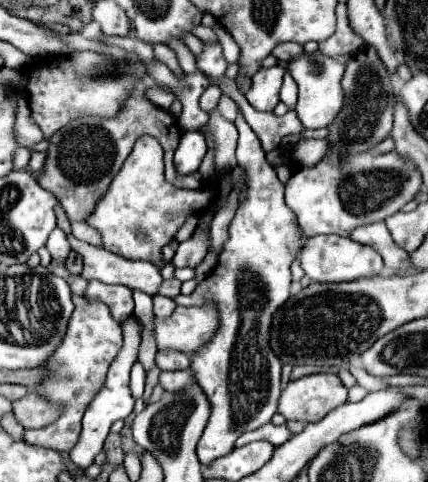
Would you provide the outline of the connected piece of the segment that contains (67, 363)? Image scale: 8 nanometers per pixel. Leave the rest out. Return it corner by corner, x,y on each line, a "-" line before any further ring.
73,295
73,305
75,305
75,311
69,319
65,337
61,339
57,349
51,353
49,361
41,367
43,379
33,389
45,401
59,405
61,415
59,419
55,419
51,425
43,429
25,430
25,441
29,445
47,447
59,453
63,451
69,453
77,445
79,433
81,433
81,417
87,405
93,401
93,397
101,391
107,371
123,347
121,323
115,321
115,317
111,315
109,307
105,307
105,303
89,301
85,297

